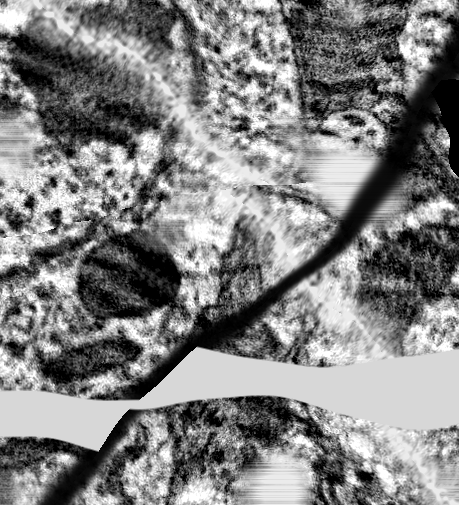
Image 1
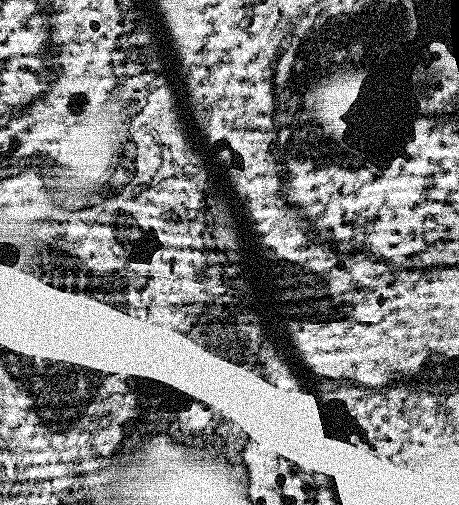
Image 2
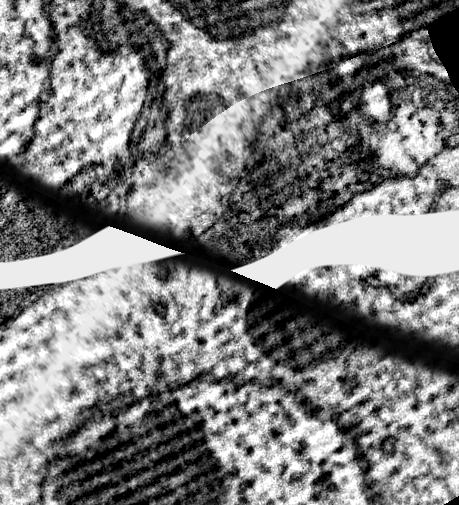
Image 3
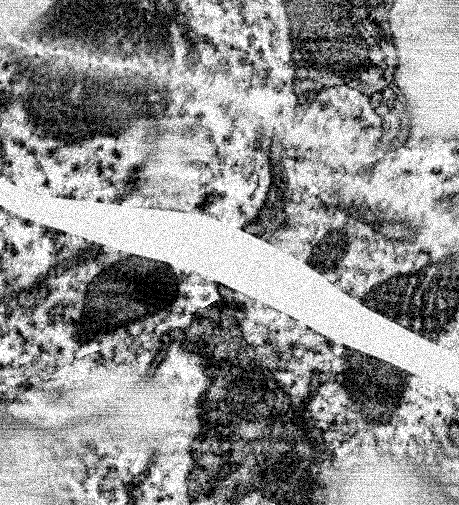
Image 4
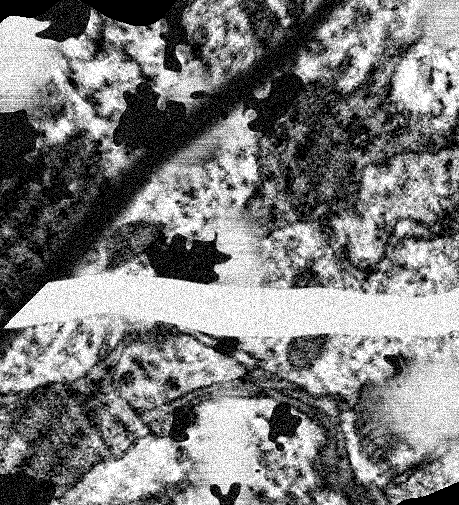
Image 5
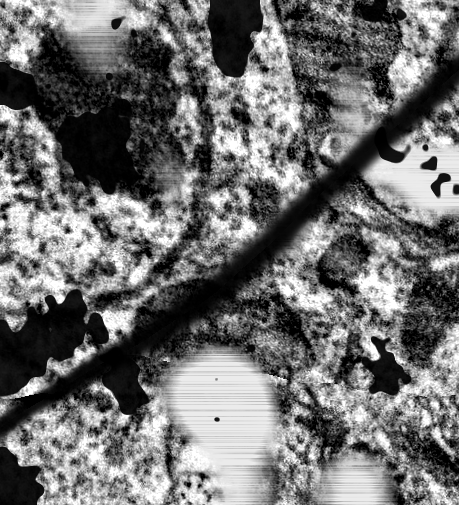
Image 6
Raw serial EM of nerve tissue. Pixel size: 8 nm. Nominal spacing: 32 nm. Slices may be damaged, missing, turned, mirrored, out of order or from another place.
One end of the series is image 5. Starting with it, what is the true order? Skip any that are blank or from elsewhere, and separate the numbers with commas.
5, 6, 1, 3, 4, 2

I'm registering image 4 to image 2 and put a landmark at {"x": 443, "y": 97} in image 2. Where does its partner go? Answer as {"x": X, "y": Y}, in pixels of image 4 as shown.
{"x": 0, "y": 80}

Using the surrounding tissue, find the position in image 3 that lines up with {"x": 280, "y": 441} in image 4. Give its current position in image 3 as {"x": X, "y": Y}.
{"x": 301, "y": 109}

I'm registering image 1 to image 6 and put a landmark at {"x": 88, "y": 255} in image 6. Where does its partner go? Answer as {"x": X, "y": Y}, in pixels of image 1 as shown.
{"x": 72, "y": 205}

